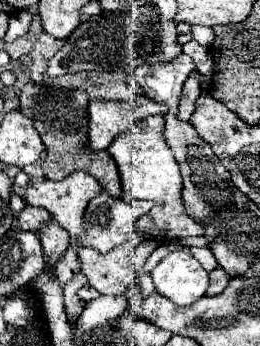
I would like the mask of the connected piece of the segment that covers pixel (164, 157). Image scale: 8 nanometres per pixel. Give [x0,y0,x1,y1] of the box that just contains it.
[109,116,203,240]

